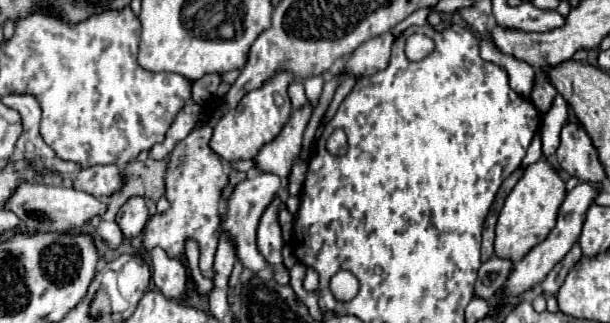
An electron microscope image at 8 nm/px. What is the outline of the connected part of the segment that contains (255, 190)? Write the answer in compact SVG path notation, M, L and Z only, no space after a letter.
M257 173L255 177L249 177L245 181L241 181L229 203L227 203L227 213L223 217L223 223L221 223L221 229L223 231L229 231L229 235L233 235L233 239L237 239L237 257L239 261L253 269L253 271L261 271L263 267L267 267L269 263L265 261L265 257L257 251L257 243L255 243L255 229L257 229L257 223L263 215L263 211L269 207L269 203L281 195L281 179L277 175L269 175L269 173Z

